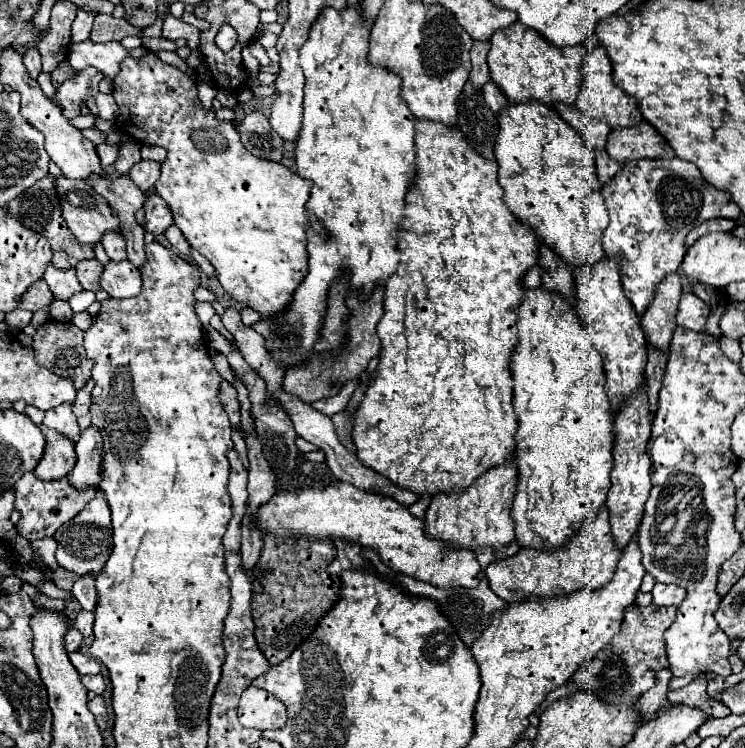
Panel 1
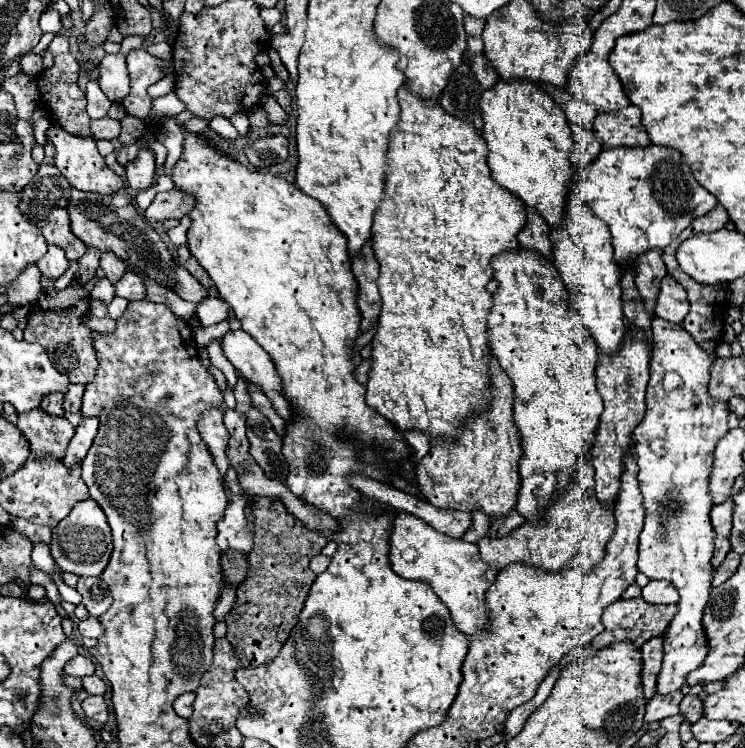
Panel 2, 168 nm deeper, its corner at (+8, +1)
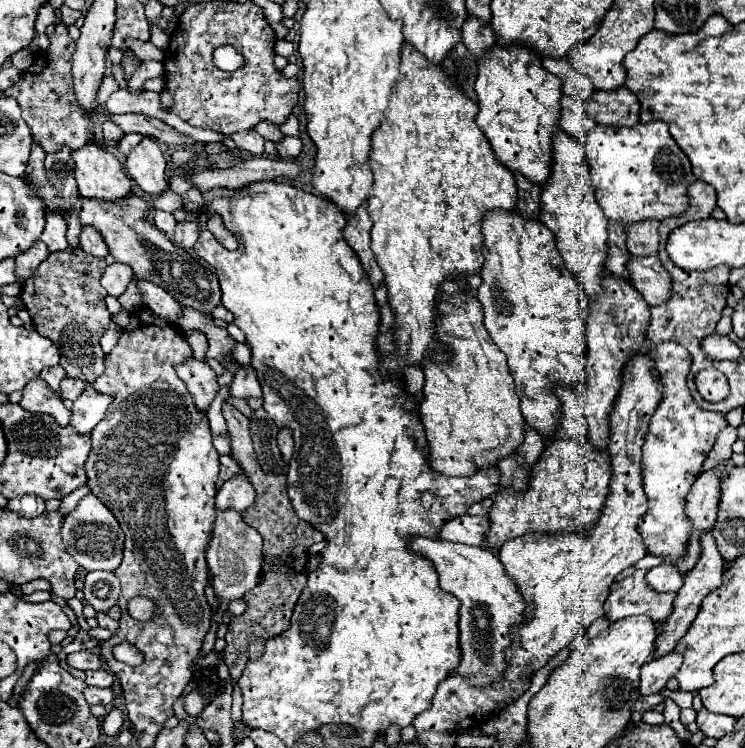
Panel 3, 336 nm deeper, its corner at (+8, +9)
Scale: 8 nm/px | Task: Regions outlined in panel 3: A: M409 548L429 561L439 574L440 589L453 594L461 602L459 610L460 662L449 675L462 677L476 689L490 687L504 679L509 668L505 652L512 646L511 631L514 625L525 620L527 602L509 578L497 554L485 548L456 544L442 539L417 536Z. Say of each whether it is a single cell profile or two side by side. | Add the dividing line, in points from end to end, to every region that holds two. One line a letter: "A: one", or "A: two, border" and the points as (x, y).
A: one

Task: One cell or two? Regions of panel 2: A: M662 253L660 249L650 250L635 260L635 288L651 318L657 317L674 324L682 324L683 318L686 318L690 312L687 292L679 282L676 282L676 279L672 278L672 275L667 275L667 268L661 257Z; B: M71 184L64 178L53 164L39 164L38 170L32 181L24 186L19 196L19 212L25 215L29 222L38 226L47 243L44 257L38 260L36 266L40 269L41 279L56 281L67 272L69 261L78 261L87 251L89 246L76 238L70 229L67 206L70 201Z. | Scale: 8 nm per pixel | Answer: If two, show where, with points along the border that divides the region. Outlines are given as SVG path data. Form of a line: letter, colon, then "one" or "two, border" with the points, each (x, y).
A: two, border (667, 275), (661, 280), (659, 291), (656, 295), (654, 304), (656, 316)
B: two, border (47, 245), (50, 243), (57, 245), (69, 260)

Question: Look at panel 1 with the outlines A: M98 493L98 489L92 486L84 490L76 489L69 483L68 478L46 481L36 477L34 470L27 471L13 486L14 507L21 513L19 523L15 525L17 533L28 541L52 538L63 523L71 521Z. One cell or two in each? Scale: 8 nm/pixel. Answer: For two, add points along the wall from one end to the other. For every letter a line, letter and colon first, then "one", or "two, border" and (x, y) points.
A: one

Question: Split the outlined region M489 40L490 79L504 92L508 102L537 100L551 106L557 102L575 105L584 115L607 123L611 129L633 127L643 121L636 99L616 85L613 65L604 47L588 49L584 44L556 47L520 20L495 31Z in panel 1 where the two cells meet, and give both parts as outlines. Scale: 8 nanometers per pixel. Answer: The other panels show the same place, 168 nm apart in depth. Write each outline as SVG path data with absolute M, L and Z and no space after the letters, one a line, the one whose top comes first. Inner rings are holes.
M516 20L513 25L500 29L500 31L495 31L489 40L491 48L488 52L487 63L489 65L490 79L504 92L508 102L523 103L537 100L551 106L557 102L568 105L576 104L577 95L579 95L581 87L582 65L592 49L584 47L584 44L566 48L551 45L538 31L524 26L520 20Z
M597 46L596 49L592 48L582 65L581 87L575 107L578 107L590 119L599 119L607 123L611 129L633 127L633 125L643 121L636 99L633 99L619 85L616 85L613 65L608 58L606 49L602 46Z

